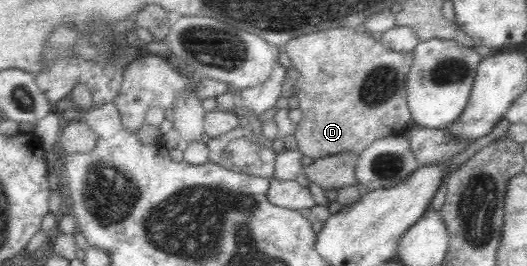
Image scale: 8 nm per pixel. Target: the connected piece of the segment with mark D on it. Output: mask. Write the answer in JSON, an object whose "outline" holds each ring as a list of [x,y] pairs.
{"outline":[[[337,27],[329,30],[317,31],[315,34],[309,33],[305,34],[305,36],[299,36],[299,38],[293,38],[284,45],[283,49],[291,60],[290,66],[297,68],[300,74],[294,86],[294,94],[298,98],[295,105],[301,111],[301,120],[293,126],[291,133],[296,140],[297,149],[301,151],[302,156],[309,156],[312,162],[318,158],[339,153],[355,153],[359,155],[360,152],[374,140],[389,135],[401,134],[408,128],[408,125],[411,124],[411,113],[407,104],[406,80],[411,65],[413,64],[414,52],[394,52],[393,50],[387,49],[381,41],[374,40],[366,31],[349,27]]]}

